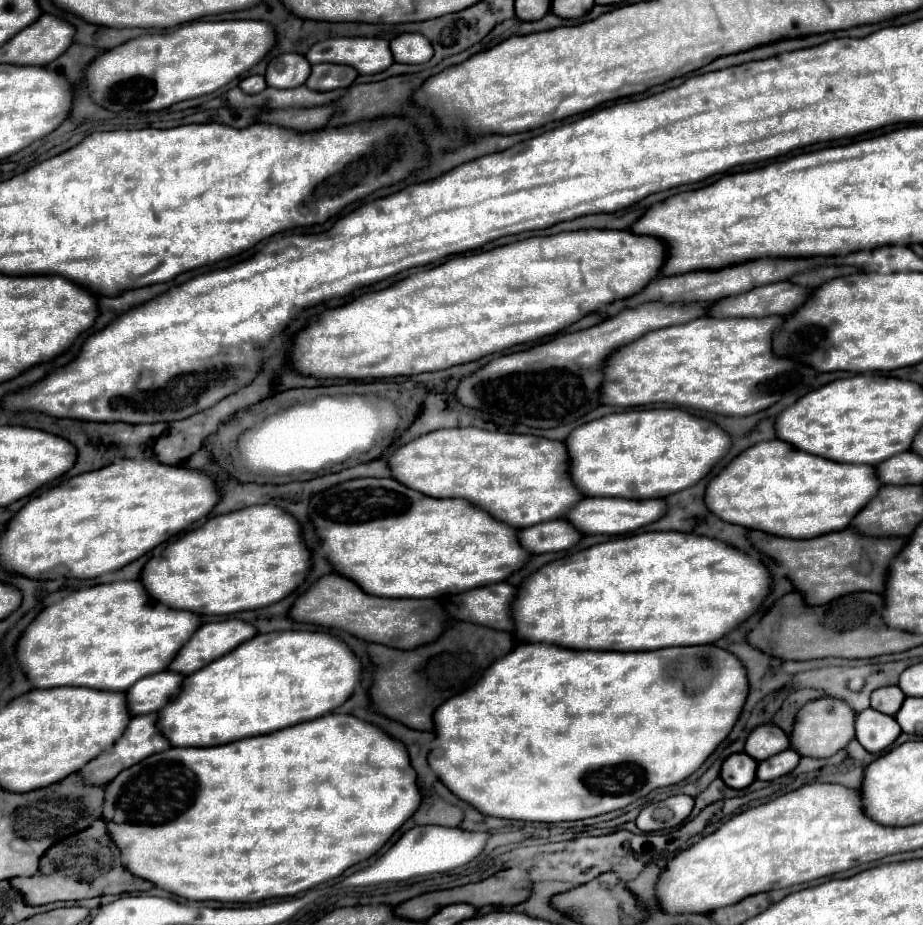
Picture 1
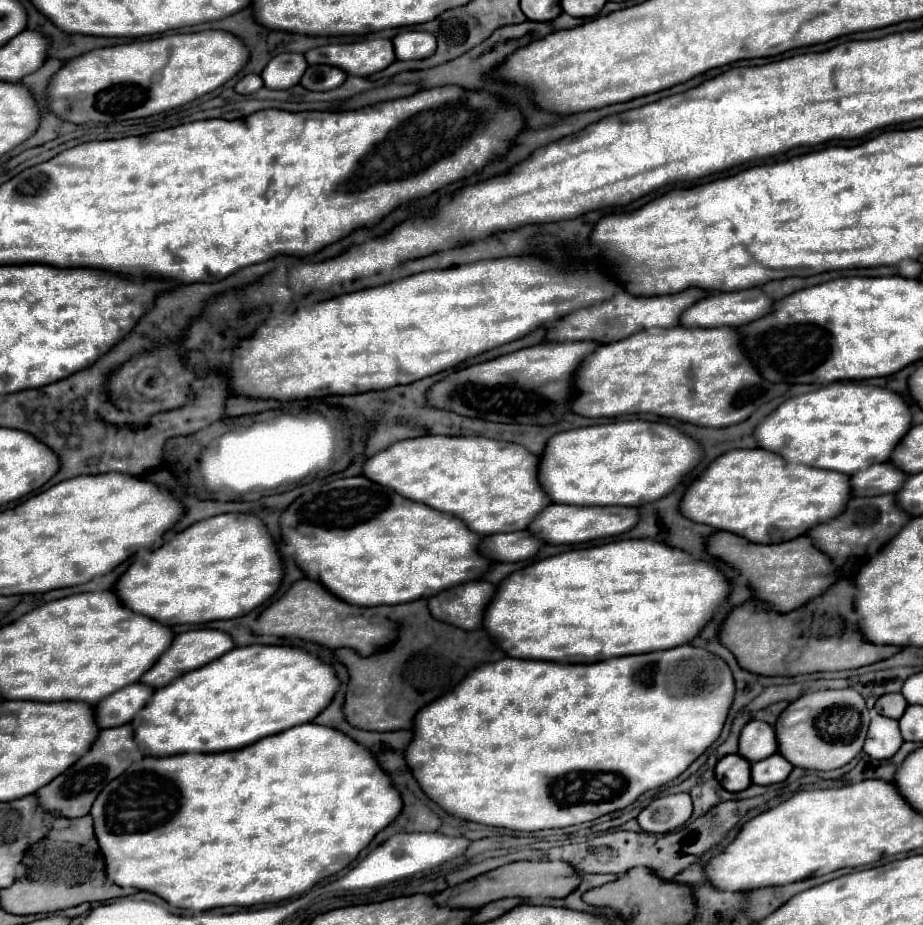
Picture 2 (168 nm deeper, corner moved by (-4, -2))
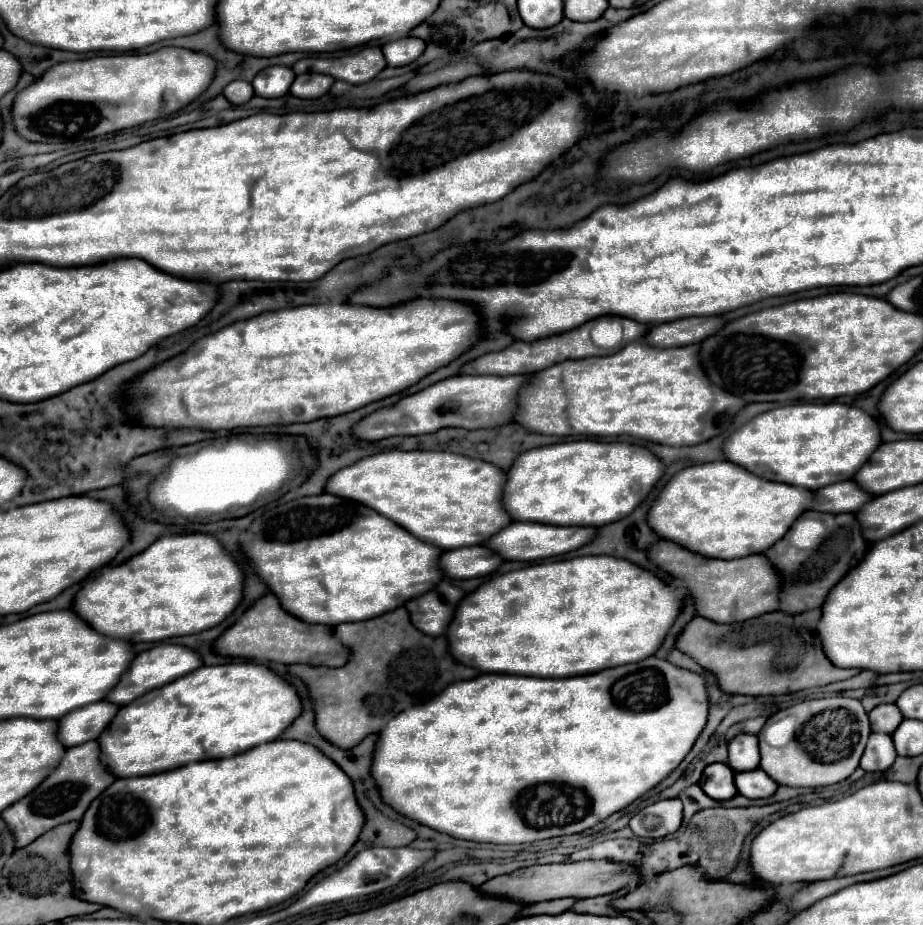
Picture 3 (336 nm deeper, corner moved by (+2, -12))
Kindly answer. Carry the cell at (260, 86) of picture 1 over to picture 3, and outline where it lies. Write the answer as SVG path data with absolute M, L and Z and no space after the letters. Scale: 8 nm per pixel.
M232 81L224 87L224 97L232 103L232 105L244 105L254 97L254 89L248 81Z

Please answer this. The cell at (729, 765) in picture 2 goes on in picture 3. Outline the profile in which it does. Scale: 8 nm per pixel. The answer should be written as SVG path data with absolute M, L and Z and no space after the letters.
M712 763L704 769L700 787L704 793L716 801L726 801L736 795L734 771L726 763Z

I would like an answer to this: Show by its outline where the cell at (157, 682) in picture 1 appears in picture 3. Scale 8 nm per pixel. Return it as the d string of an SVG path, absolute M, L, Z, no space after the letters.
M106 701L90 703L88 707L80 707L64 715L64 719L58 719L56 737L66 749L98 739L98 735L110 725L118 709L120 709L118 705L112 705Z

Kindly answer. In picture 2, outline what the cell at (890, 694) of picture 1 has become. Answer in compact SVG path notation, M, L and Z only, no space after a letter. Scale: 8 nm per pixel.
M888 693L888 695L882 695L878 701L876 701L876 705L874 705L874 709L880 713L880 715L884 715L884 717L894 717L894 719L900 719L902 717L902 713L904 713L904 709L906 709L906 699L902 697L902 693Z

